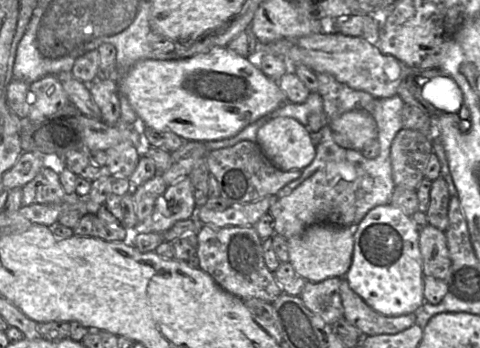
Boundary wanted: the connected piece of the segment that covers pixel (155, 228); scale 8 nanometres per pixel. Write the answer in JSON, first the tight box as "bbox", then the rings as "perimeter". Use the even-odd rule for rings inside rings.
{"bbox":[137,177,195,233],"perimeter":[[[189,177],[169,185],[154,205],[151,215],[138,223],[137,233],[163,233],[176,222],[190,219],[195,209]]]}

